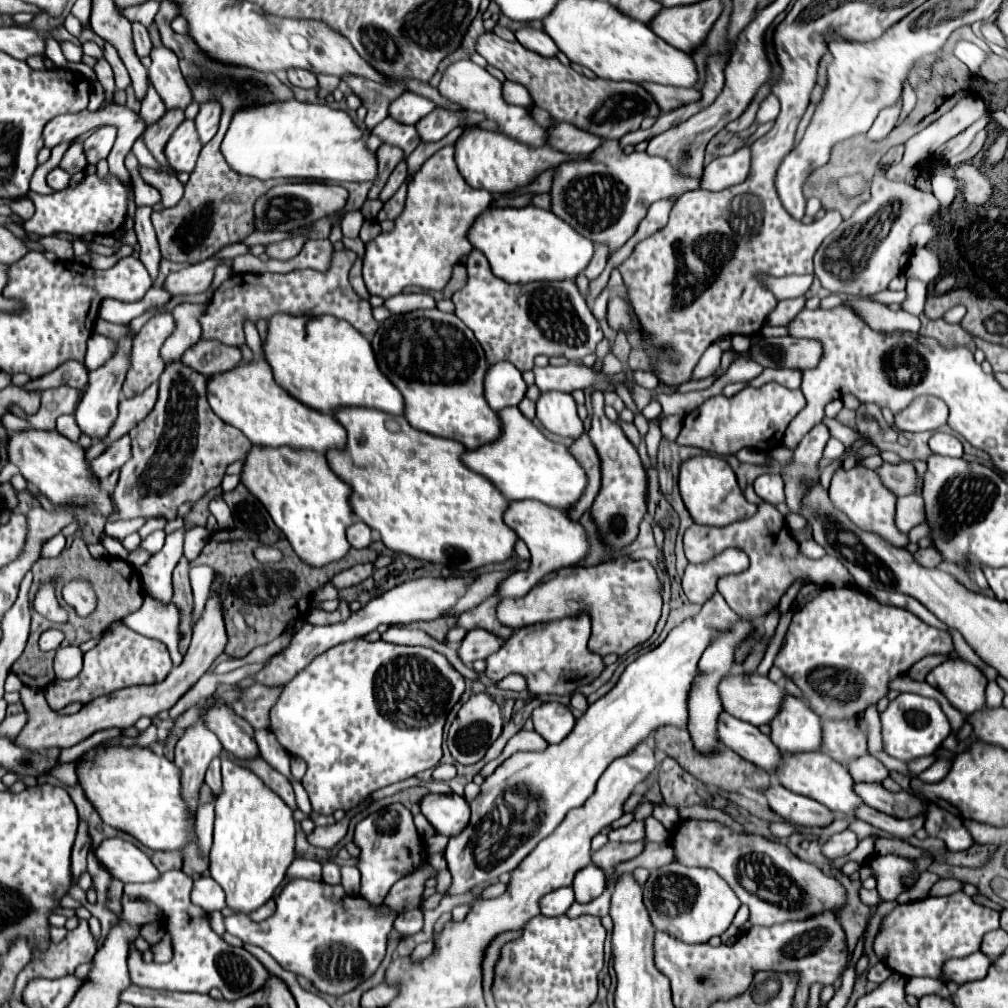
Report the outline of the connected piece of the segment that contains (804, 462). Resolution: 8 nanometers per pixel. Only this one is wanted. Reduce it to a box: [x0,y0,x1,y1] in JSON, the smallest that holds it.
[782,424,830,512]

